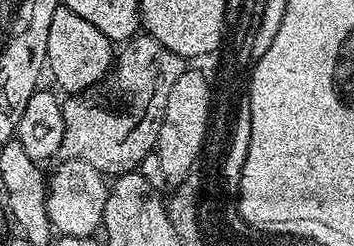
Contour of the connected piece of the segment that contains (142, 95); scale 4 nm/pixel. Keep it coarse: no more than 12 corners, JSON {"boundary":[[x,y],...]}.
{"boundary":[[149,36],[61,103],[63,159],[105,176],[155,153],[187,59]]}

